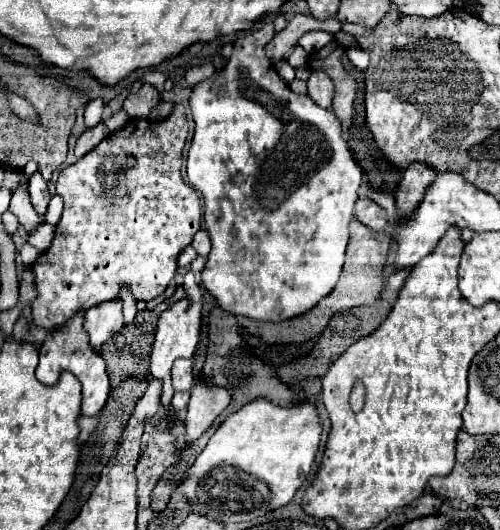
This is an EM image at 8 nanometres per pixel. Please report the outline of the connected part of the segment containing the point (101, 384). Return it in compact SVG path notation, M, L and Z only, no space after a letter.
M83 314L63 330L63 334L49 336L41 350L39 350L39 366L37 366L37 378L39 382L53 386L59 382L59 376L63 372L71 372L83 386L83 404L81 404L81 416L95 416L101 412L101 408L107 402L109 396L109 378L105 372L105 362L99 356L97 350L91 350L87 342L87 334L83 334Z

